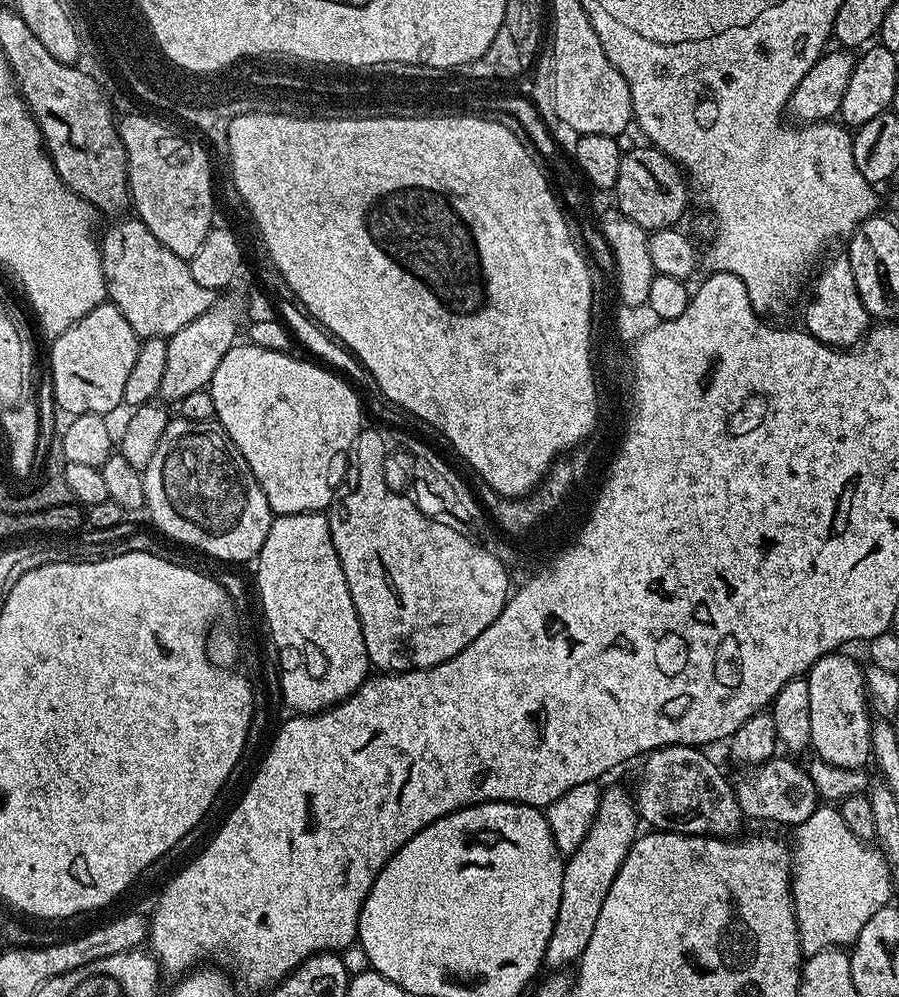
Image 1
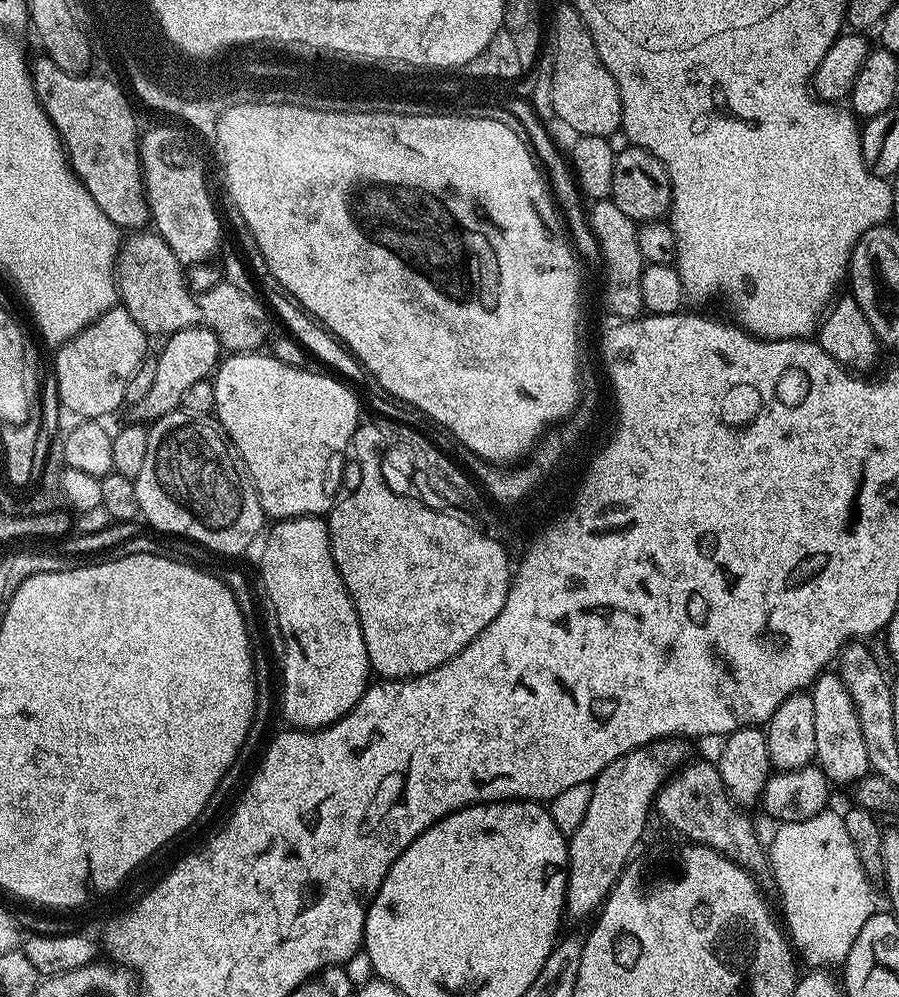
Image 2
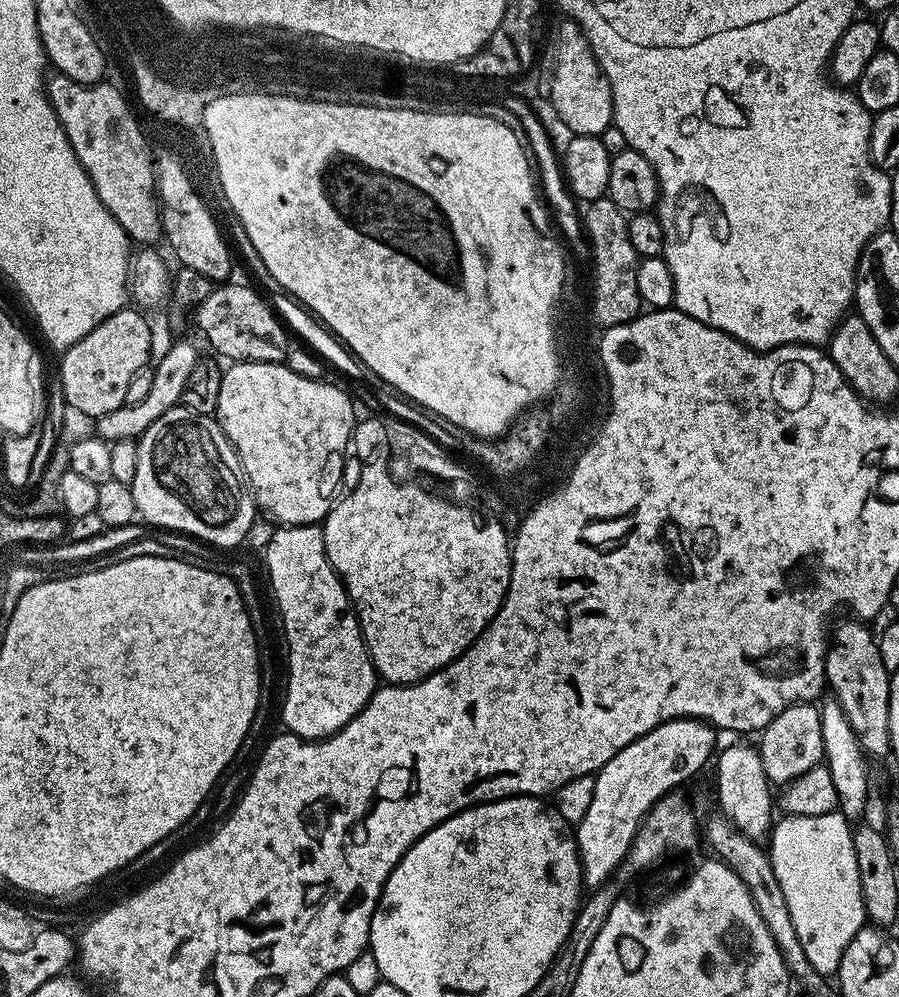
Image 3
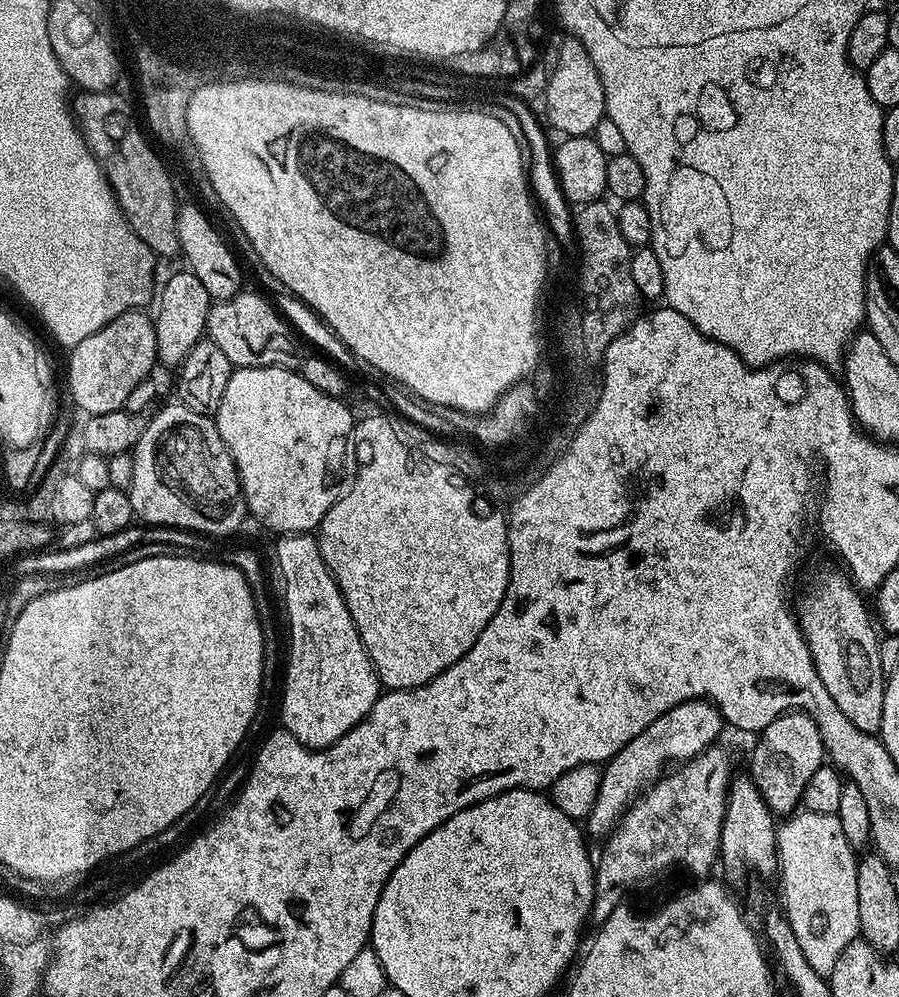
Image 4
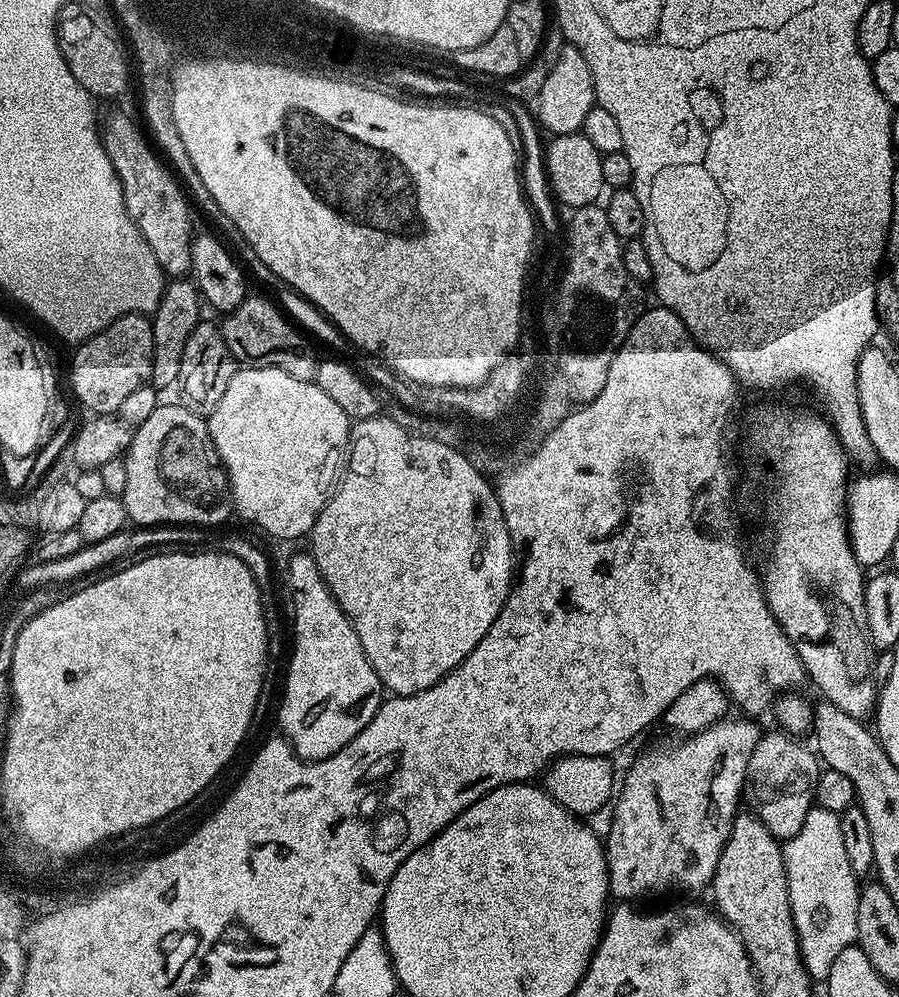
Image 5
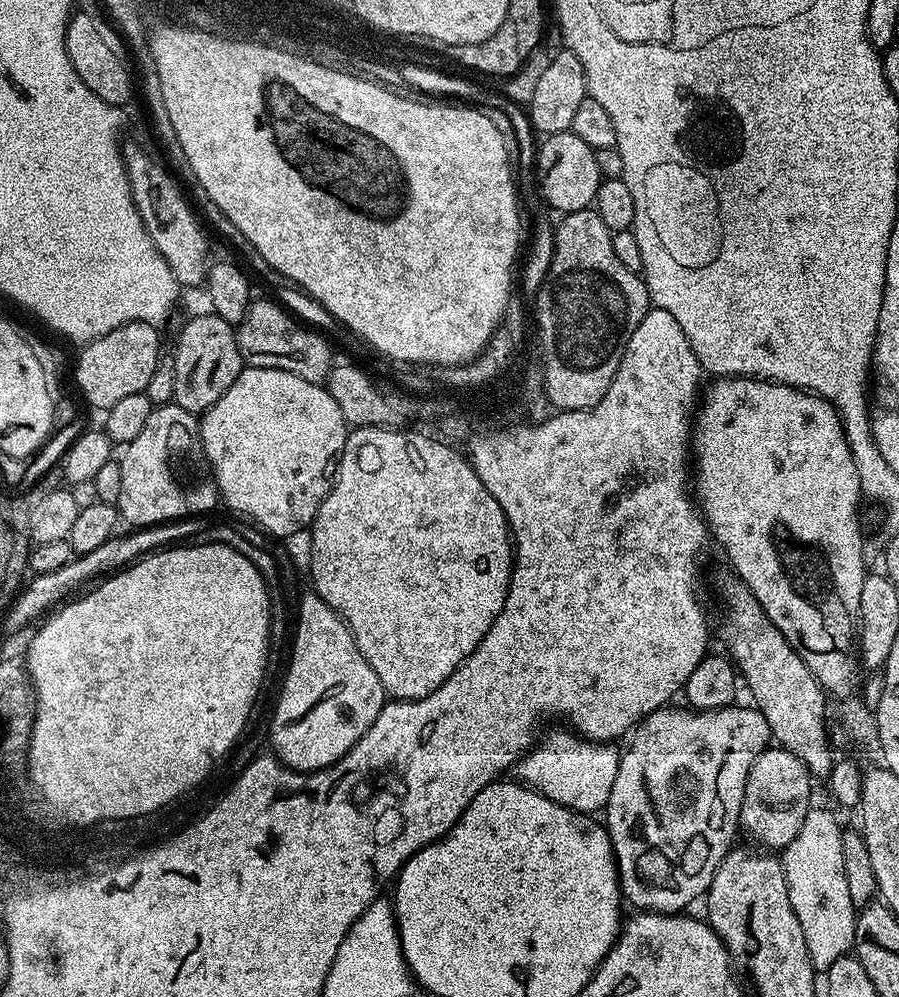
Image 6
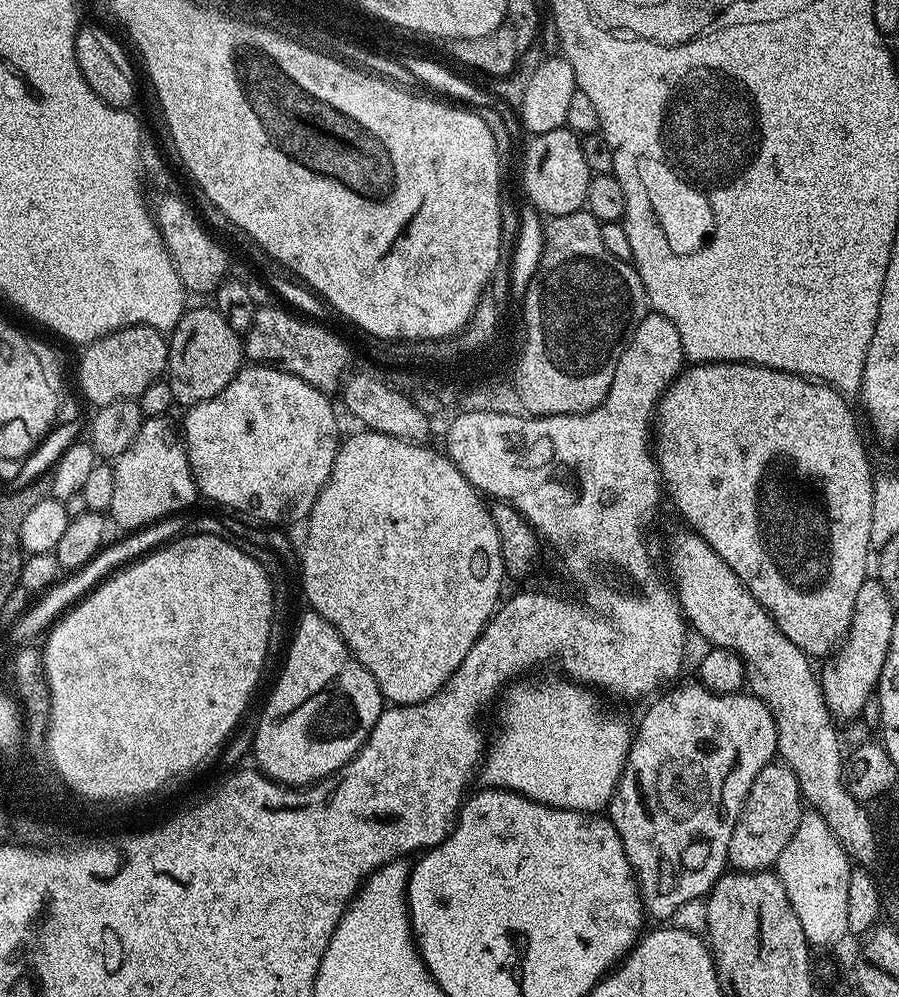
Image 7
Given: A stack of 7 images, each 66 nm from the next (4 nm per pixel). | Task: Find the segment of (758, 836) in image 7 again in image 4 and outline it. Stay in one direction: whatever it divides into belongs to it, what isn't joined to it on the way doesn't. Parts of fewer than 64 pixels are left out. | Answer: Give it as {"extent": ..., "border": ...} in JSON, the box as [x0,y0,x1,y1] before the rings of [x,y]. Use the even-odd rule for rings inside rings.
{"extent":[750,710,826,817],"border":[[[789,710],[783,716],[774,718],[774,722],[763,728],[755,740],[756,745],[752,748],[752,769],[750,769],[752,781],[758,786],[769,810],[777,817],[787,817],[801,807],[806,782],[810,782],[814,770],[818,770],[825,763],[826,753],[822,734],[816,723],[803,710]]]}

